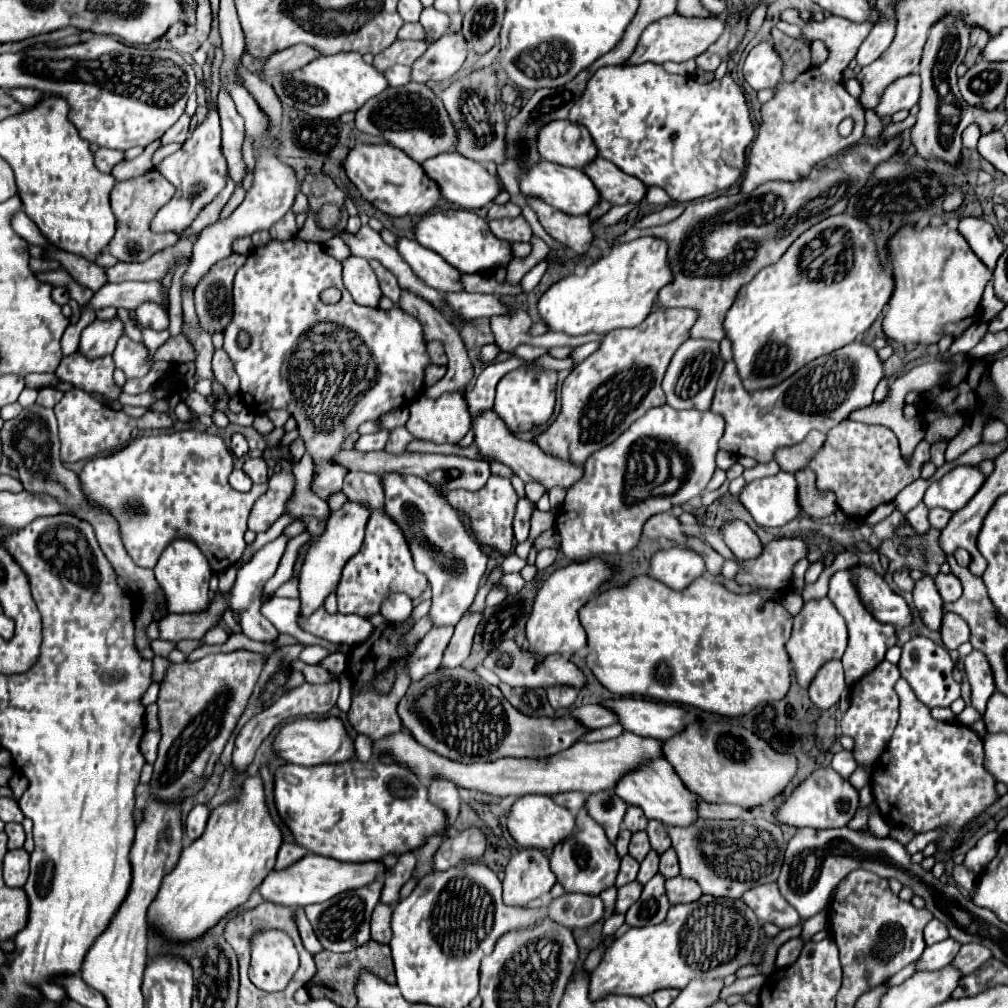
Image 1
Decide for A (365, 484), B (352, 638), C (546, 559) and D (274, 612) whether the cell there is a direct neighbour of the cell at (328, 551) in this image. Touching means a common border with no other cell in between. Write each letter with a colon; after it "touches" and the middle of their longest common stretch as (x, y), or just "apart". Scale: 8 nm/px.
A: touches (360, 503)
B: touches (312, 613)
C: apart
D: touches (300, 606)

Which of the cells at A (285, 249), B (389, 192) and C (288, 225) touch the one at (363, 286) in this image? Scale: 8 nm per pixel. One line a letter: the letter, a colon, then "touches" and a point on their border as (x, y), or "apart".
A: touches (351, 295)
B: apart
C: apart

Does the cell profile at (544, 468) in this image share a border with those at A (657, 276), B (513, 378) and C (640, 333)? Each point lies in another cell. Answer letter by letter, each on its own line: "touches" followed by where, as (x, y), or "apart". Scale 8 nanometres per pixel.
A: apart
B: touches (503, 421)
C: touches (555, 456)

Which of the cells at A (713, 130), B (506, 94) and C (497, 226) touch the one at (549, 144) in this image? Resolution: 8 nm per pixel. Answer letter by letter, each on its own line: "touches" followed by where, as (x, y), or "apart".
A: touches (589, 135)
B: apart
C: apart

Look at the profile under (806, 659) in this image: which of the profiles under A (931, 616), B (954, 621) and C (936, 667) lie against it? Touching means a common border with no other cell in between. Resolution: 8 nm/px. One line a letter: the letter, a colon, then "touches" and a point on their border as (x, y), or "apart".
A: apart
B: apart
C: apart

